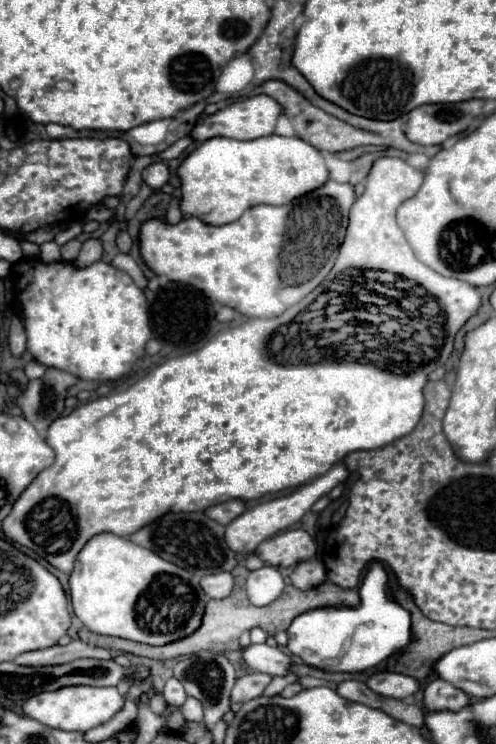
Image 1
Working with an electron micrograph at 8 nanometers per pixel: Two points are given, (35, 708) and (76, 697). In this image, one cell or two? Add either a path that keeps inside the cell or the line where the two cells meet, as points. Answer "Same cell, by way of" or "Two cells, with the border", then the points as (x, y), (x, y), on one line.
Same cell, by way of (65, 701)

